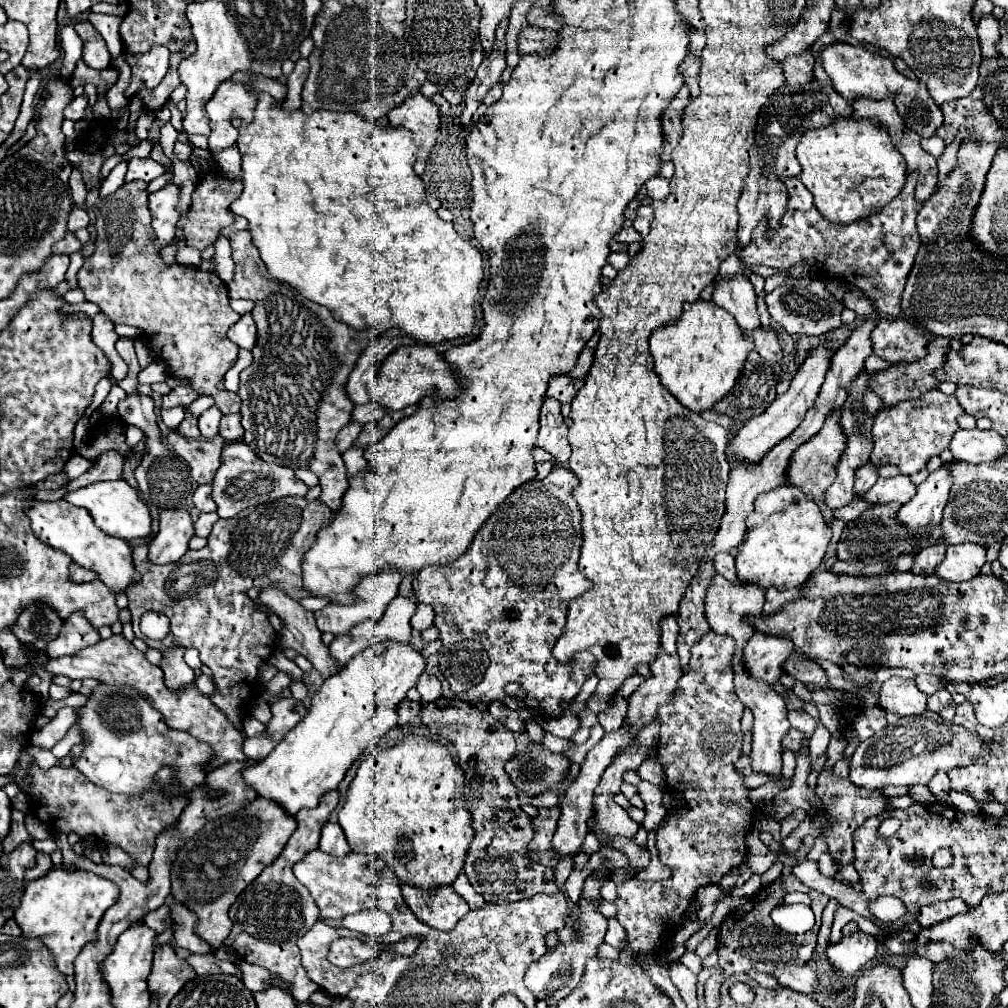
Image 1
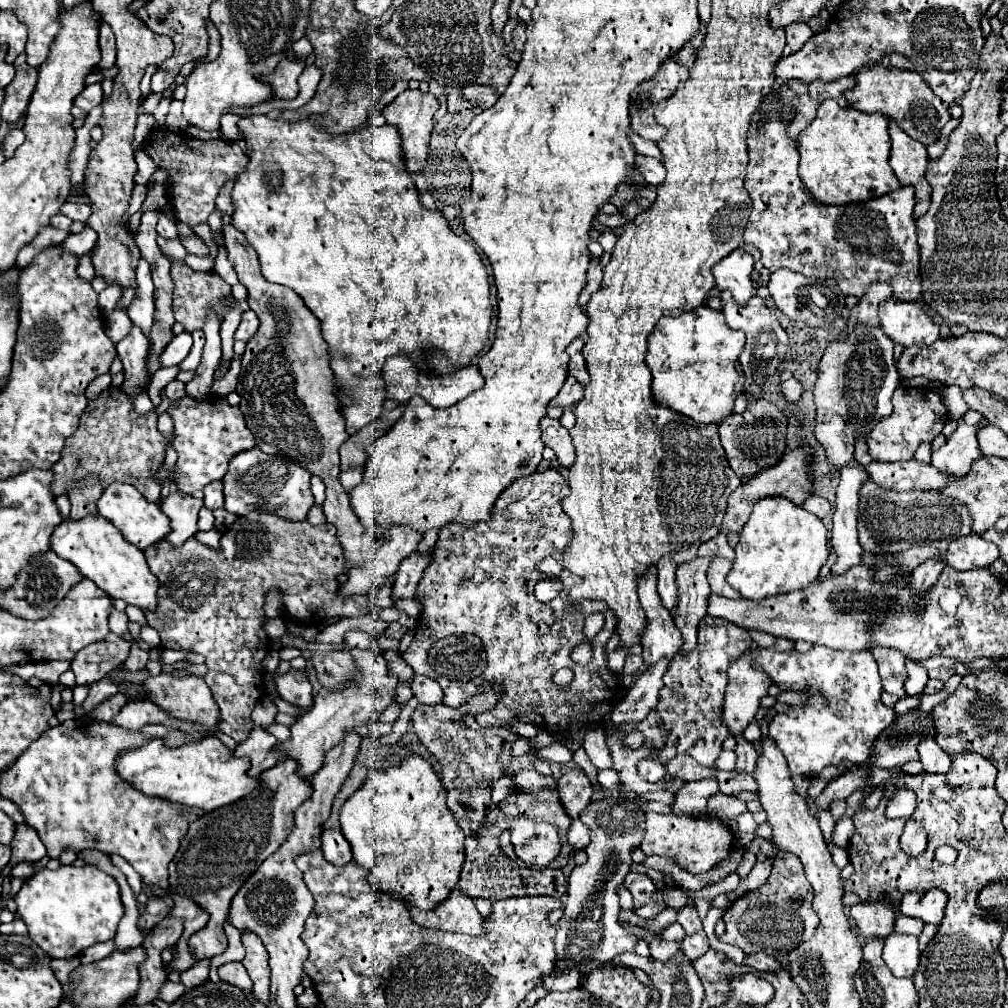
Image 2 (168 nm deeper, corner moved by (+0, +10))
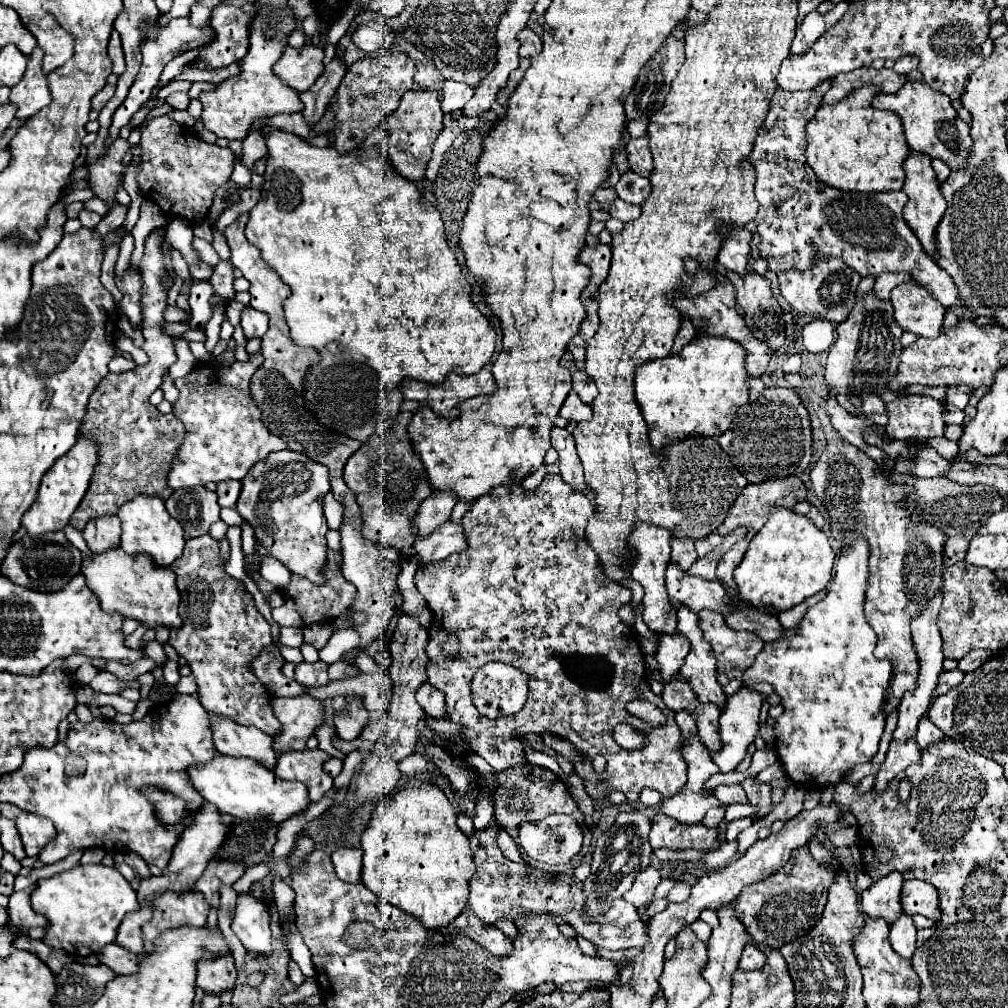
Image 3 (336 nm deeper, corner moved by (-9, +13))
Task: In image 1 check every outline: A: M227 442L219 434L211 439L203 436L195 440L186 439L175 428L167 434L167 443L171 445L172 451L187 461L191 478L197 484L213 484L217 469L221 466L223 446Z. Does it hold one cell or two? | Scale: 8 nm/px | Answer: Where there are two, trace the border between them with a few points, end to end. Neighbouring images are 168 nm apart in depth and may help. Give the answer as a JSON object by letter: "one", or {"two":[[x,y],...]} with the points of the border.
{"A":"one"}

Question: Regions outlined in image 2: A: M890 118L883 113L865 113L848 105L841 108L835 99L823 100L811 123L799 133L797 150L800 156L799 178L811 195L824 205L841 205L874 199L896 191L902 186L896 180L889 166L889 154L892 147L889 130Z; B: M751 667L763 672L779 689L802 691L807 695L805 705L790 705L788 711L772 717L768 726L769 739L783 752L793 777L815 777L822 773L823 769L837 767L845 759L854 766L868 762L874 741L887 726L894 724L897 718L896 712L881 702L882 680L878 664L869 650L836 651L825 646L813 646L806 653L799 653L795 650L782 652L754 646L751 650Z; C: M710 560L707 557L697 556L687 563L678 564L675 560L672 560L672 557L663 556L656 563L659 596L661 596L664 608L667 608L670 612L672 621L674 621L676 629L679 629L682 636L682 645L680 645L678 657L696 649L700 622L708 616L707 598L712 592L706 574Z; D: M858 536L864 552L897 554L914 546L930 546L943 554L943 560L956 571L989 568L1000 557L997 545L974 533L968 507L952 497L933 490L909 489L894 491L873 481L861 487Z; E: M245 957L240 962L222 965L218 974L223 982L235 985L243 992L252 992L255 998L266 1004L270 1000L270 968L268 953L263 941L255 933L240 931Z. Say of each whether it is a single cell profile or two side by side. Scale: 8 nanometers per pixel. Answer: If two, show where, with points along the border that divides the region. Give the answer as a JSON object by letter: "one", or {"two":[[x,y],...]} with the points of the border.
{"A":"one","B":"one","C":{"two":[[678,564],[675,569],[677,597],[674,608],[670,612]]},"D":{"two":[[973,533],[955,538],[947,546],[943,555]]},"E":{"two":[[240,961],[251,982],[252,991]]}}

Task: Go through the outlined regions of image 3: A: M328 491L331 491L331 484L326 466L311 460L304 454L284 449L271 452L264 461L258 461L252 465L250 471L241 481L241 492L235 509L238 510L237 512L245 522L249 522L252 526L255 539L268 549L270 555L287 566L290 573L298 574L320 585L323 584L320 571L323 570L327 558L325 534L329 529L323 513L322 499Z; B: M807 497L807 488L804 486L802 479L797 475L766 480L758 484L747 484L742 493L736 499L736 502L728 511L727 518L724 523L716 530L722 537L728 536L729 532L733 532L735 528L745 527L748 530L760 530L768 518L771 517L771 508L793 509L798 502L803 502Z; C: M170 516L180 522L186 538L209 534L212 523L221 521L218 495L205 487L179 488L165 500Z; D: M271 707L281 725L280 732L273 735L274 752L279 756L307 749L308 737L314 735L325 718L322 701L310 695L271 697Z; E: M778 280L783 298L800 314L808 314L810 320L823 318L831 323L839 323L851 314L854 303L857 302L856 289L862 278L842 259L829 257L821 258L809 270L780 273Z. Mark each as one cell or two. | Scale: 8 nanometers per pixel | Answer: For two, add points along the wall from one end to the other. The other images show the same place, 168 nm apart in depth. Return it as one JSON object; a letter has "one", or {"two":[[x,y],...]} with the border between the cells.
{"A":"one","B":"one","C":"one","D":"one","E":"one"}

